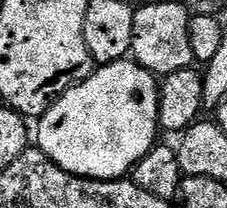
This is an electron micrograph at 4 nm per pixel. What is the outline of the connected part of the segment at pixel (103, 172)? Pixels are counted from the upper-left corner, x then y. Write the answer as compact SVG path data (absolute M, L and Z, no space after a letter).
M131 58L119 59L117 63L97 66L88 78L76 83L64 95L54 101L45 115L39 116L40 128L35 128L34 143L46 157L50 157L62 169L81 179L122 179L131 172L146 153L157 146L156 131L160 125L160 88L157 76L138 65Z

